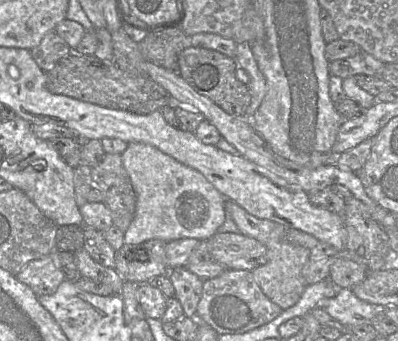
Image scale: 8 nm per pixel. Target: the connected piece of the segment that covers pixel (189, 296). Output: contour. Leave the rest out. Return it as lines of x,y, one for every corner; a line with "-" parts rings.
187,268
169,271
168,276
175,289
175,298
180,302
184,316
196,319
196,310
201,299
204,281

